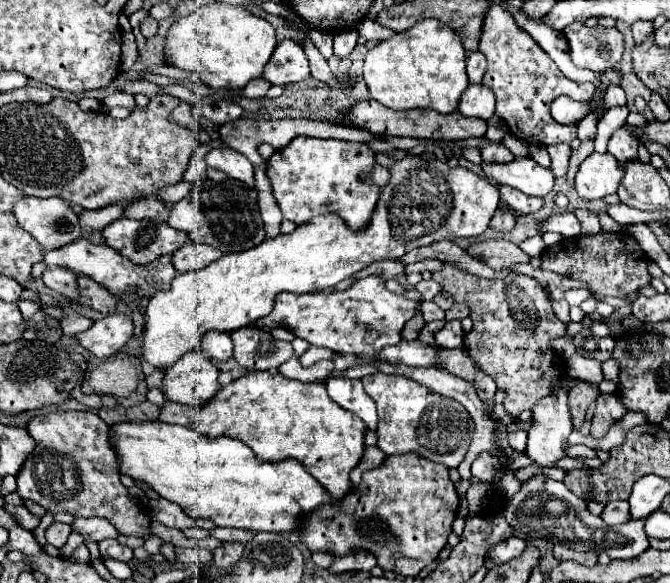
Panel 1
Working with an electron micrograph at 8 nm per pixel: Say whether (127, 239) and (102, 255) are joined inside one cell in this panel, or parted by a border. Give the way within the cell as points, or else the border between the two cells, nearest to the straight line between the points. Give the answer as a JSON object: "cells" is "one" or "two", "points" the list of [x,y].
{"cells":"two","points":[[104,244],[116,250],[124,258],[131,260],[134,264],[139,265],[148,265],[150,262],[160,258],[160,256],[171,255]]}

